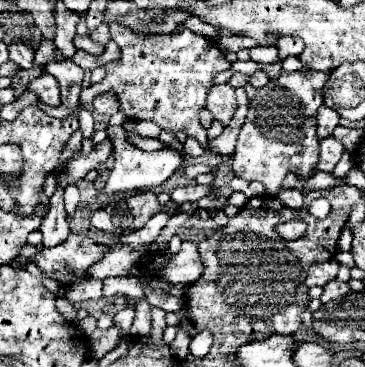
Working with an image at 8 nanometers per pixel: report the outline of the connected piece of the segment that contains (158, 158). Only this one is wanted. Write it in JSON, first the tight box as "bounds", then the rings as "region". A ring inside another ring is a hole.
{"bounds":[102,126,182,196],"region":[[[106,126],[106,134],[116,152],[116,164],[110,170],[108,182],[102,190],[102,194],[106,194],[106,196],[112,196],[114,192],[128,192],[128,190],[146,192],[154,186],[160,186],[162,182],[166,182],[176,170],[182,168],[182,156],[172,148],[164,148],[158,152],[144,152],[144,150],[136,148],[132,142],[128,142],[126,130],[122,126]]]}

